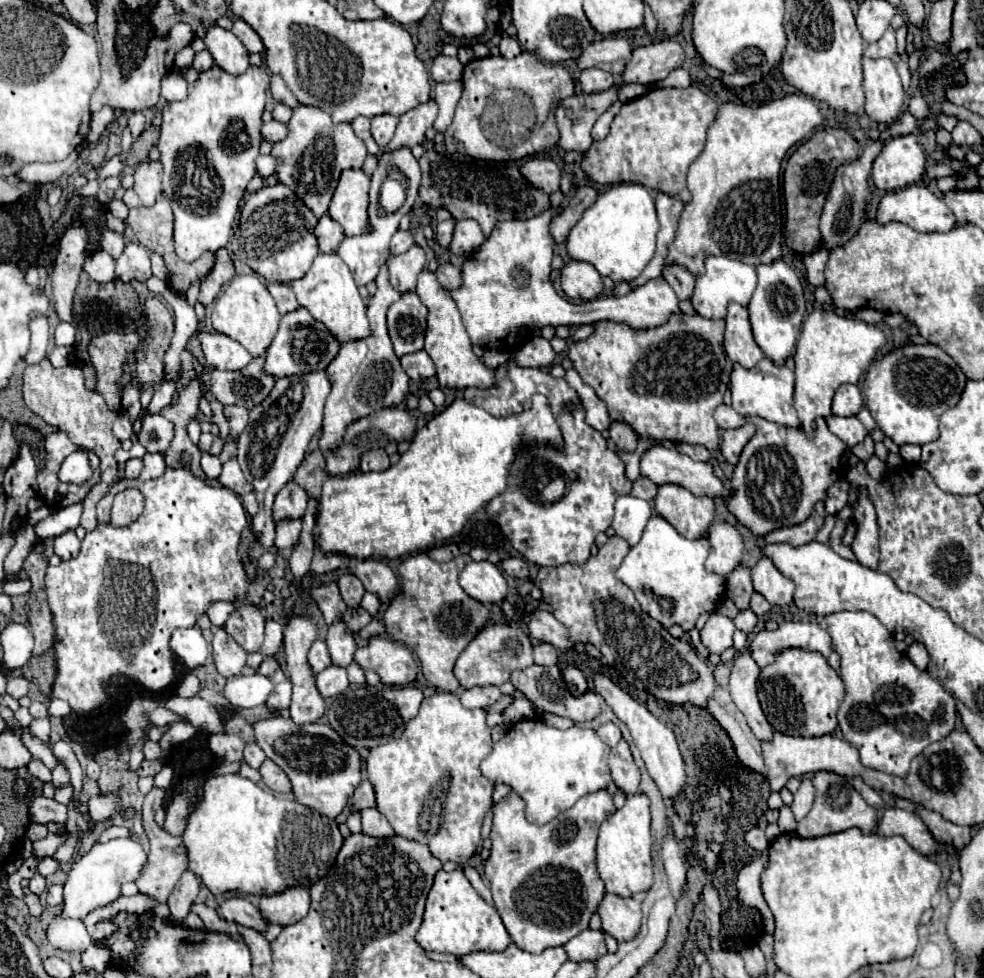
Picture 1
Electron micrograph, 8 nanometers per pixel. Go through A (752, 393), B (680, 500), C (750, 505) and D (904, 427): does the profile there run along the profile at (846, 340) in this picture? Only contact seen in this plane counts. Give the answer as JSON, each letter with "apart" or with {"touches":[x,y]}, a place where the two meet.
{"A":{"touches":[792,400]},"B":"apart","C":{"touches":[814,428]},"D":{"touches":[868,367]}}

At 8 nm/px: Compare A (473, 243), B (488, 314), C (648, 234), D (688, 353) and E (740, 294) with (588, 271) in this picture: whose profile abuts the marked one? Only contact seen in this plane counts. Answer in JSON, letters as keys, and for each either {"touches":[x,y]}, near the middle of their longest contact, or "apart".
{"A":"apart","B":{"touches":[584,301]},"C":{"touches":[591,264]},"D":"apart","E":"apart"}

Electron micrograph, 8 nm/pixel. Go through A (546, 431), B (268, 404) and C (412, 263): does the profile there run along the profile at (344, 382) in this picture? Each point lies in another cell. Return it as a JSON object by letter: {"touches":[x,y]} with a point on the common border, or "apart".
{"A":{"touches":[321,487]},"B":{"touches":[327,396]},"C":{"touches":[390,282]}}

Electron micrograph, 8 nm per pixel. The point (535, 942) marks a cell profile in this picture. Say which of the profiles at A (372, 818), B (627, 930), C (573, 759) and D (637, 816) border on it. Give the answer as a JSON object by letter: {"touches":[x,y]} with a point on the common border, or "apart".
{"A":"apart","B":{"touches":[601,901]},"C":{"touches":[558,814]},"D":{"touches":[595,851]}}

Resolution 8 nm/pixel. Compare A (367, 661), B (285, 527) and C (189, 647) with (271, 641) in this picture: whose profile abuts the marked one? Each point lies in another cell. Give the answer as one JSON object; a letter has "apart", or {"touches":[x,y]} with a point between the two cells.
{"A":"apart","B":"apart","C":"apart"}

